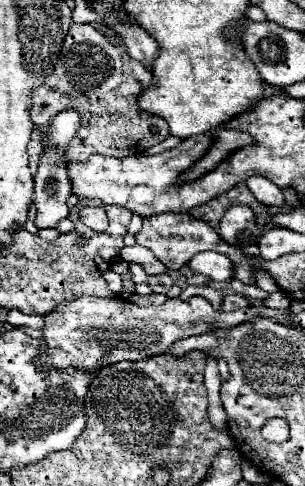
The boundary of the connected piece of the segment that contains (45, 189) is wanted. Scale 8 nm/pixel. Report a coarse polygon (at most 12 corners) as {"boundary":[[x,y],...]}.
{"boundary":[[64,108],[42,136],[34,177],[38,228],[68,216],[68,150],[80,114]]}

